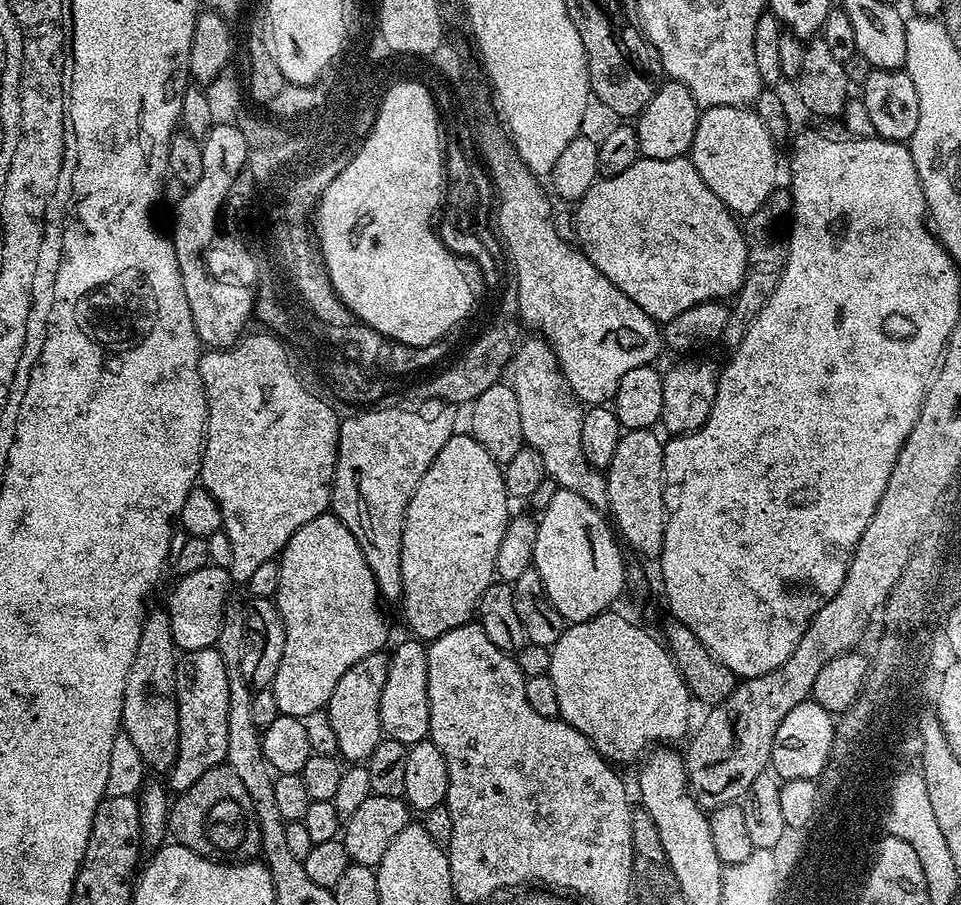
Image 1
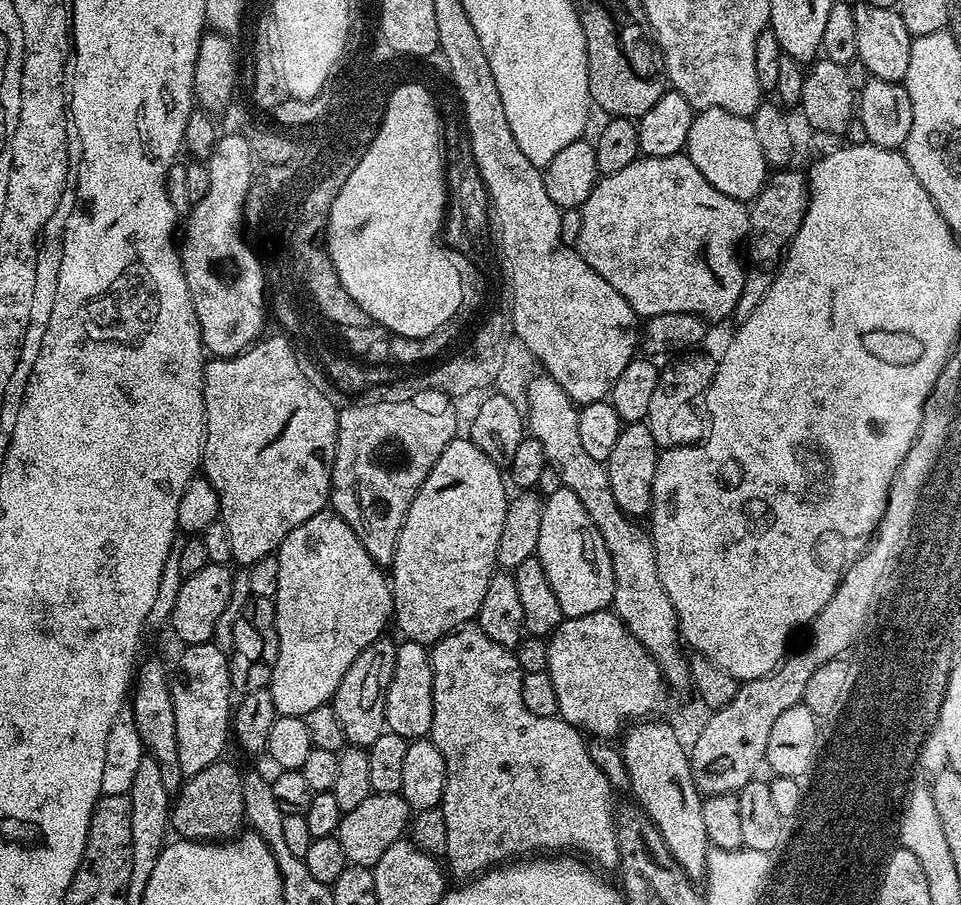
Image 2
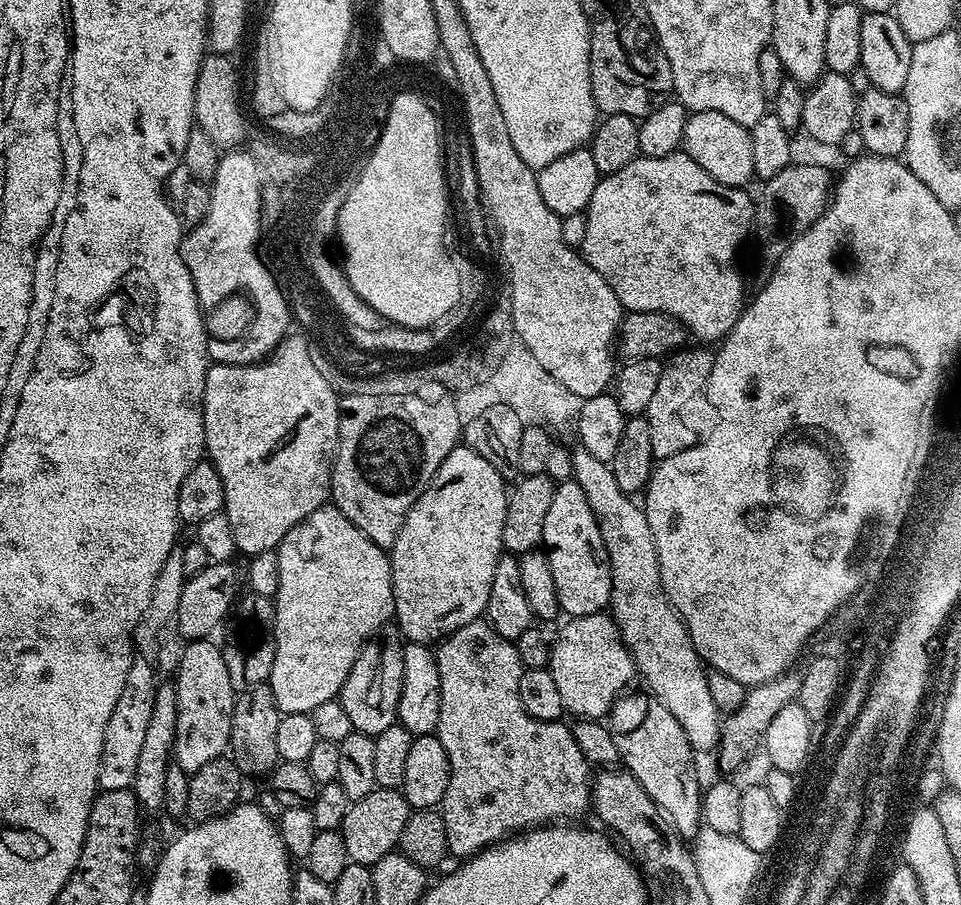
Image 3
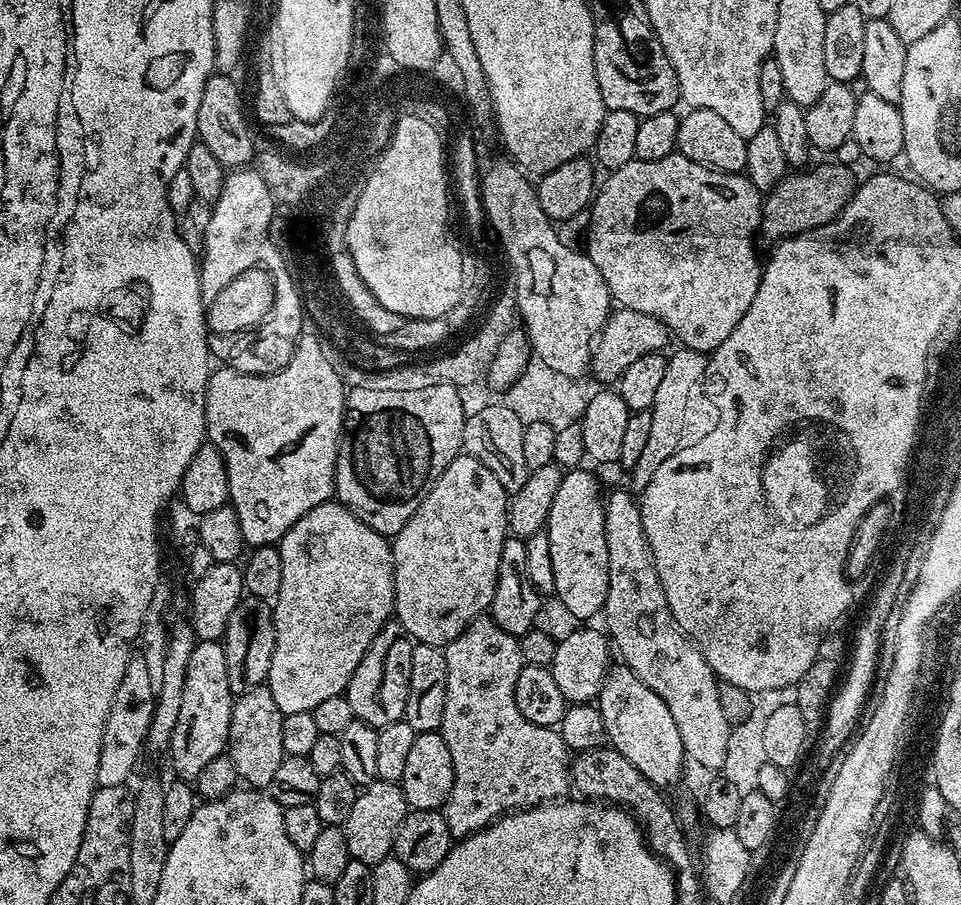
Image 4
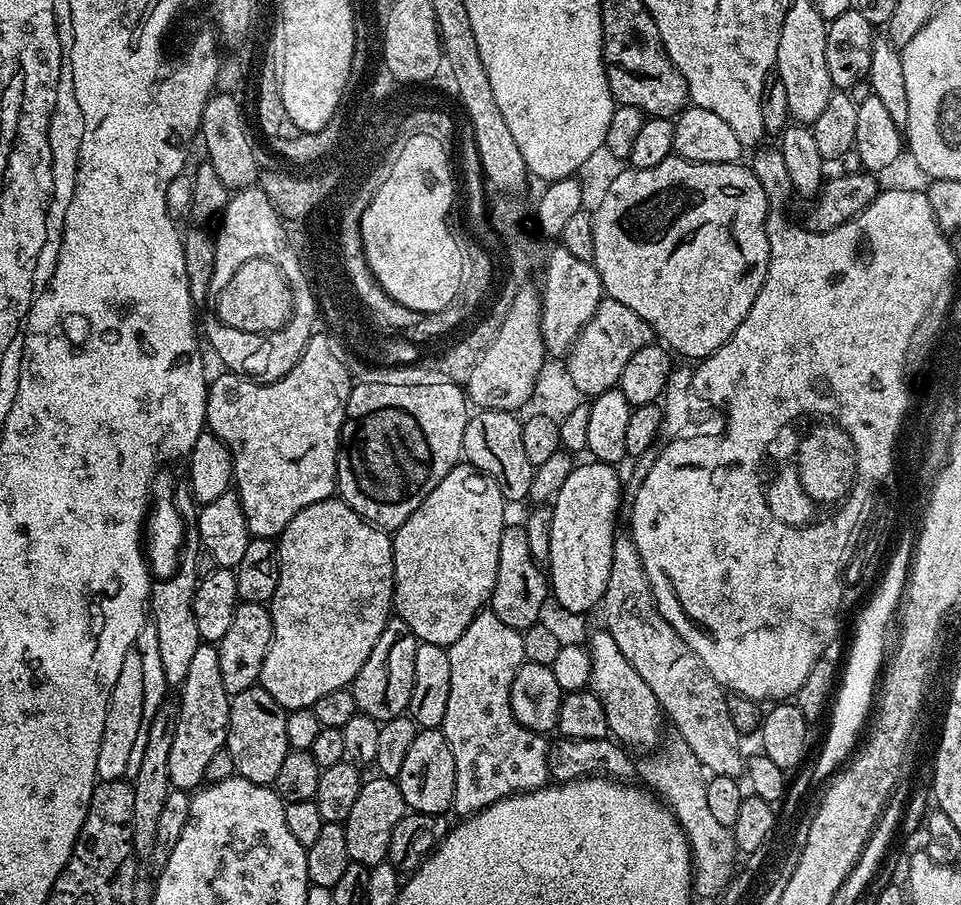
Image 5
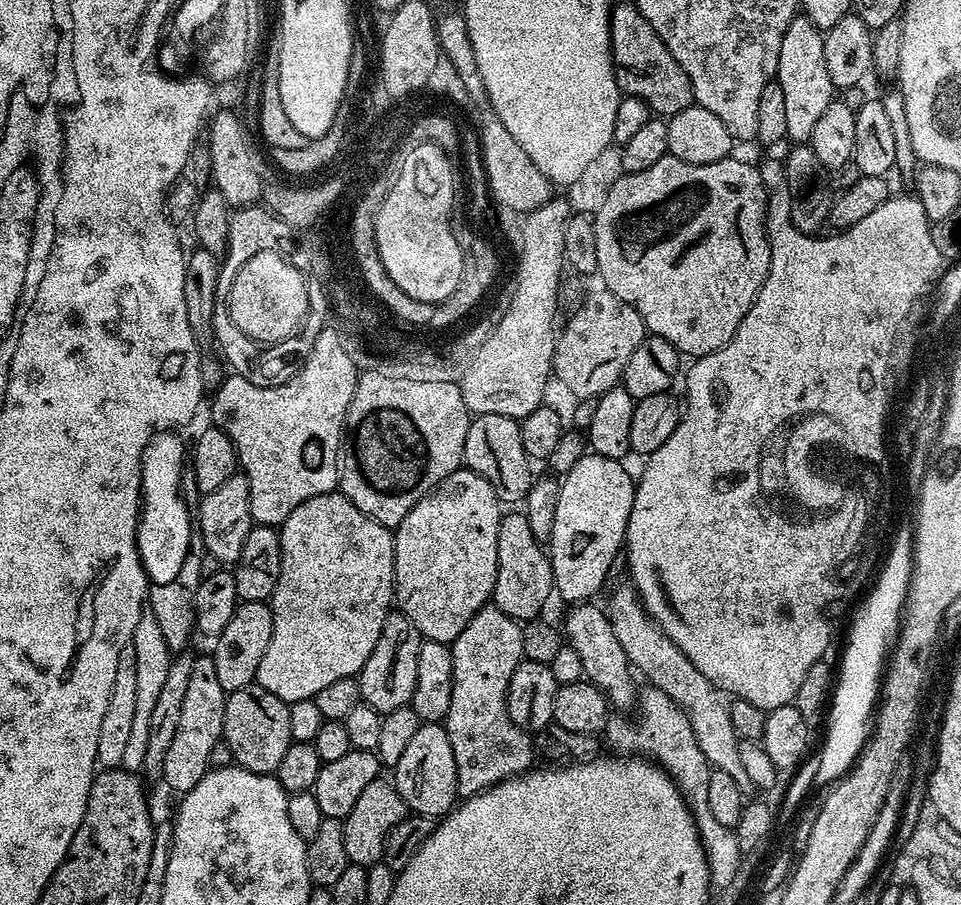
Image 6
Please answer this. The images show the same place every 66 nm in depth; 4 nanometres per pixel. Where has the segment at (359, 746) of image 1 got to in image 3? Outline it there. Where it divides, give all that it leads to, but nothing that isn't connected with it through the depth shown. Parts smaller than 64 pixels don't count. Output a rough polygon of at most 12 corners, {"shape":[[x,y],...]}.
{"shape":[[366,641],[338,699],[355,731],[397,723],[405,643]]}

